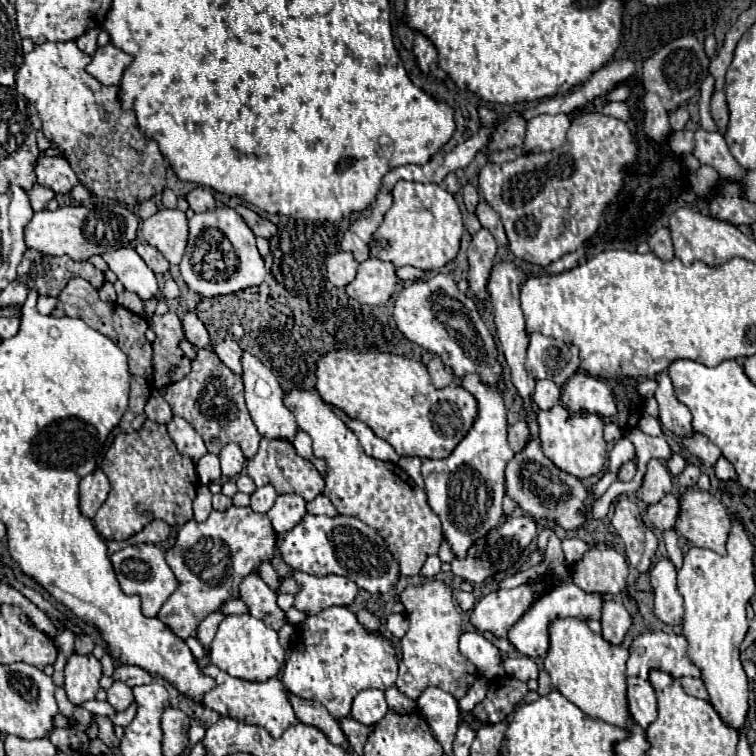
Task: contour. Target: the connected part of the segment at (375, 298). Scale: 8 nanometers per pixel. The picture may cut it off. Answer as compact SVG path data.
M366 259L360 263L356 279L346 287L346 293L366 305L384 305L396 291L398 277L392 263Z

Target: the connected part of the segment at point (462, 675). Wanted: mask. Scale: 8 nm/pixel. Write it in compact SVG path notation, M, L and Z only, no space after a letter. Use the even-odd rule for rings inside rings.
M434 579L418 587L406 587L400 595L400 601L406 609L410 629L408 635L400 639L402 659L398 665L398 679L394 687L414 701L426 687L440 687L456 699L462 699L476 681L478 673L476 667L458 651L462 615L458 613L458 605L454 603L450 587Z

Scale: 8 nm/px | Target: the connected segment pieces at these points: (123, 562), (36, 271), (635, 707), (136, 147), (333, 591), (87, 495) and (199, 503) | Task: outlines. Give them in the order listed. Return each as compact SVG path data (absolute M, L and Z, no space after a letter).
M140 543L140 545L128 545L122 551L114 553L110 557L112 565L114 565L114 573L118 577L118 583L122 587L124 593L128 595L140 595L142 597L142 613L146 617L156 617L160 611L160 605L164 605L164 601L176 591L178 581L172 573L172 569L168 567L168 563L164 561L164 553L162 549L158 549L152 543Z
M28 249L22 263L18 265L16 281L30 289L36 289L38 295L58 297L64 285L74 277L86 279L96 289L104 285L104 273L88 261L72 261L68 255L50 257Z
M628 677L628 707L632 719L646 729L656 719L656 695L650 681Z
M74 41L38 45L18 69L16 89L36 107L44 137L70 163L82 187L94 197L138 205L164 191L166 161L156 141L146 139L136 125L136 115L122 111L118 87L106 87L86 73L88 61Z
M294 571L294 579L300 585L300 593L296 595L294 607L306 611L308 615L320 613L320 609L332 605L350 605L358 595L358 587L348 577L326 575L314 577L302 571Z
M96 469L94 473L86 475L80 481L80 511L92 519L106 501L108 493L110 493L110 483L102 469Z
M200 485L196 501L194 501L194 519L196 521L206 521L210 511L212 511L212 493L206 485Z

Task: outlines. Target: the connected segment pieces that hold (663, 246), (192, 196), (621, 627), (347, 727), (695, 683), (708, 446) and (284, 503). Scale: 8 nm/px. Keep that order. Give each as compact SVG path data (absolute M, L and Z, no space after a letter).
M666 227L658 229L652 237L650 237L650 247L652 247L652 253L656 257L660 257L662 261L670 261L674 259L674 247L672 247L672 237L670 237L670 231Z
M196 187L186 195L186 201L190 203L190 209L194 213L202 213L202 211L214 211L216 209L216 201L212 197L212 193L204 187Z
M606 601L602 607L602 637L612 645L622 645L632 625L632 617L618 601Z
M346 717L344 721L340 721L340 725L342 725L342 731L346 733L346 737L348 737L348 741L350 741L354 753L364 755L364 743L366 743L366 739L368 739L368 729L372 729L372 727L360 725L360 723L358 723L356 719L352 719L352 717Z
M682 677L680 679L680 685L682 689L692 695L692 697L698 697L698 699L708 699L708 693L704 689L704 683L700 679L694 679L694 677Z
M694 433L692 437L686 437L686 439L682 441L682 445L686 445L686 449L688 449L694 457L698 457L706 467L712 467L712 465L718 461L718 457L722 455L720 449L718 449L708 437L704 437L704 435L700 435L700 433Z
M278 495L274 507L268 511L276 533L286 533L306 515L306 501L300 495Z

